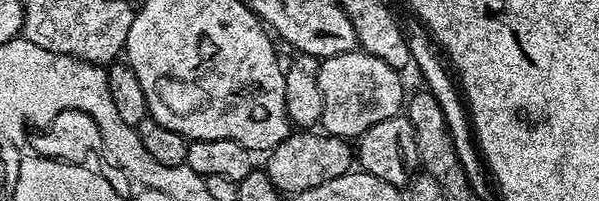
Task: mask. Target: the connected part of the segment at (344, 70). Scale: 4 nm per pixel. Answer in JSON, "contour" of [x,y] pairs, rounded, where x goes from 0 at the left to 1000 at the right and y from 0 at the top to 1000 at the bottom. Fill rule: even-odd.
{"contour":[[[608,254],[541,289],[533,333],[533,458],[539,473],[534,637],[551,682],[594,692],[606,652],[613,652],[613,632],[626,632],[626,612],[639,612],[639,592],[664,577],[679,502],[679,458],[676,463],[676,423],[669,408],[669,383],[671,368],[646,313],[639,313],[639,294]]]}

